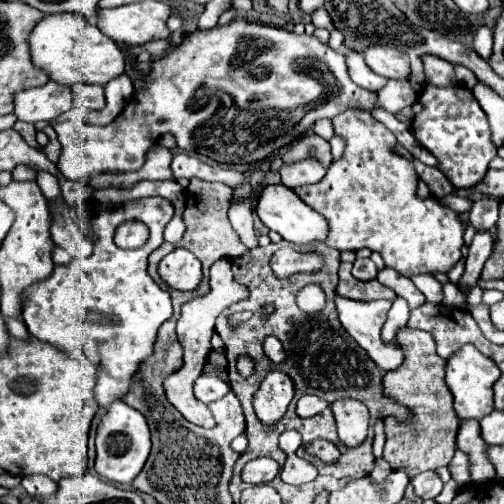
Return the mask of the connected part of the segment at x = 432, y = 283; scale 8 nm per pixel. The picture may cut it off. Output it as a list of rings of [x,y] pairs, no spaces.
[[[432,274],[414,276],[412,282],[414,282],[414,286],[426,296],[428,302],[432,302],[432,304],[442,302],[442,284],[440,284]]]

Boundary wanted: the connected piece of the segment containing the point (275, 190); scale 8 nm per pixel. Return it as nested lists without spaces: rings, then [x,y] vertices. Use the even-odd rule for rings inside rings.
[[[266,184],[258,196],[256,212],[260,220],[274,232],[278,232],[284,240],[294,244],[314,244],[324,242],[328,234],[328,222],[316,214],[308,204],[304,204],[294,190],[282,186],[282,184]]]

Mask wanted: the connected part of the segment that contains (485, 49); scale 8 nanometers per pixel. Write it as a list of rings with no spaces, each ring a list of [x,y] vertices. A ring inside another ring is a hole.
[[[480,26],[474,34],[474,50],[482,56],[488,58],[492,54],[492,30],[486,26]]]

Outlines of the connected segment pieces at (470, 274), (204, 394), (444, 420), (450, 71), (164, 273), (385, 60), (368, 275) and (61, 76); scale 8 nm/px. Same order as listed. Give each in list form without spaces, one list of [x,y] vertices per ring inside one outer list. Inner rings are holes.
[[[480,230],[480,232],[474,234],[474,240],[468,248],[470,252],[468,252],[468,258],[466,258],[466,270],[464,270],[464,276],[460,278],[462,286],[476,284],[476,280],[480,278],[484,262],[492,254],[492,244],[494,244],[494,240],[492,240],[492,234],[488,230]]]
[[[200,376],[194,384],[194,394],[198,400],[202,400],[204,404],[210,404],[210,402],[216,402],[220,400],[224,394],[228,394],[230,390],[230,384],[220,380],[220,378],[212,378],[212,376]]]
[[[402,328],[396,336],[396,342],[404,348],[404,364],[398,370],[392,370],[384,376],[384,388],[398,402],[414,410],[414,420],[410,424],[396,424],[394,418],[386,420],[386,448],[384,456],[388,461],[396,456],[396,465],[392,469],[401,469],[401,461],[408,477],[423,471],[436,470],[447,466],[454,456],[454,444],[460,420],[452,406],[452,392],[444,380],[446,360],[436,354],[436,342],[432,334],[424,330]]]
[[[426,56],[422,58],[424,64],[424,72],[426,72],[426,80],[434,86],[448,86],[448,84],[456,84],[456,76],[454,76],[454,68],[448,60],[440,60],[438,56]]]
[[[176,248],[165,256],[158,265],[158,272],[168,286],[176,290],[194,290],[202,280],[200,260],[184,248]]]
[[[372,46],[364,50],[366,64],[384,78],[408,78],[410,60],[404,52],[390,46]]]
[[[362,258],[362,260],[356,260],[356,262],[354,262],[354,270],[352,270],[352,274],[354,274],[356,280],[360,280],[360,282],[368,282],[368,280],[376,278],[378,270],[376,270],[376,266],[374,266],[374,262],[372,262],[370,258]]]
[[[68,12],[44,14],[40,24],[32,28],[28,36],[28,46],[32,64],[46,72],[50,80],[64,86],[72,86],[78,82],[104,86],[124,72],[124,52],[116,46],[114,40],[104,36],[96,24],[84,20],[84,16]]]

